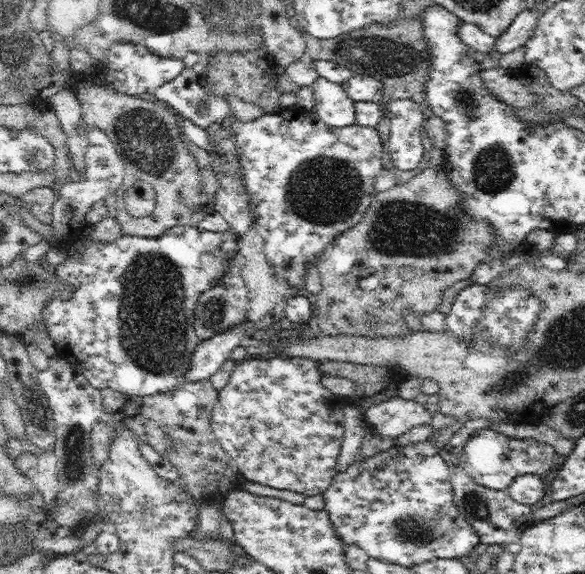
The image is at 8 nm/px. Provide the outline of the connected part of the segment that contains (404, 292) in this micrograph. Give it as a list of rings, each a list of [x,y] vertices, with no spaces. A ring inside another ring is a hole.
[[[440,167],[425,168],[390,190],[375,191],[365,217],[338,235],[330,246],[326,246],[314,264],[321,276],[321,289],[317,294],[314,311],[321,334],[368,338],[394,338],[408,334],[404,312],[411,310],[421,317],[438,311],[438,304],[442,302],[442,290],[450,288],[450,285],[459,280],[470,279],[474,268],[490,258],[494,242],[496,235],[488,222],[478,221],[462,211],[458,203],[458,189],[450,183],[450,177]],[[368,315],[378,319],[376,326],[370,326],[368,321],[348,322],[350,318],[367,320]]]

